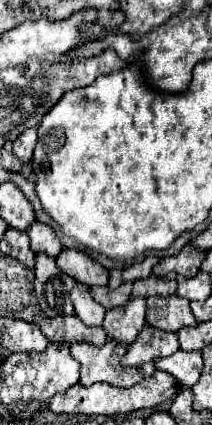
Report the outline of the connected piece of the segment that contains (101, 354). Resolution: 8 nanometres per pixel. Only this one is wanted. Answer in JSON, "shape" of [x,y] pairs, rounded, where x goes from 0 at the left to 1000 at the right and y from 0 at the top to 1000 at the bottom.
{"shape":[[[514,798],[476,816],[429,807],[335,807],[335,835],[382,854],[373,901],[514,901],[552,911],[618,911],[731,878],[722,854],[675,864],[571,864],[571,840],[590,826],[590,812],[552,807],[542,798]]]}

